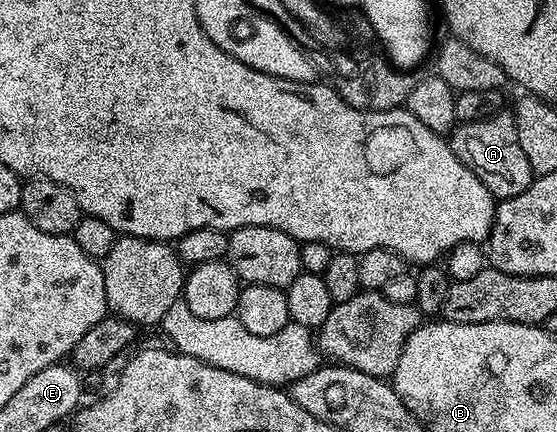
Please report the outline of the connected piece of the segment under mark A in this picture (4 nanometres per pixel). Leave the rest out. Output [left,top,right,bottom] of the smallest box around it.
[447,109,535,200]

